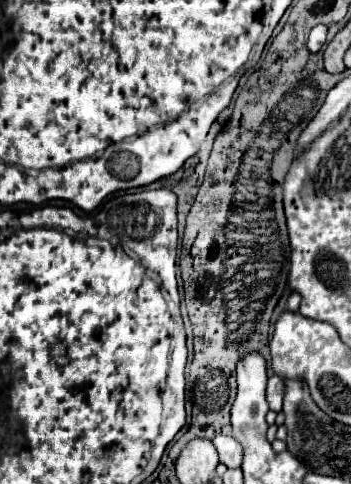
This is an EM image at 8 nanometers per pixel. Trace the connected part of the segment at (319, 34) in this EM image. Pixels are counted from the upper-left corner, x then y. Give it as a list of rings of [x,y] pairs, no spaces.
[[[316,25],[312,31],[310,31],[310,37],[308,37],[308,49],[312,51],[312,53],[316,53],[316,51],[320,51],[322,49],[322,45],[326,43],[326,33],[328,33],[328,27],[326,25]]]

